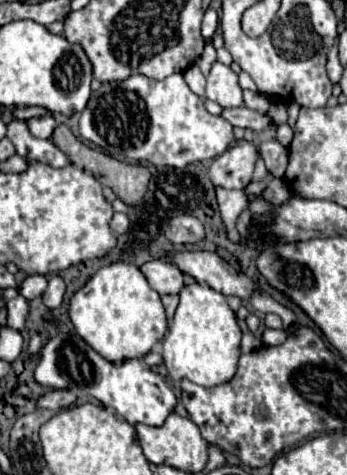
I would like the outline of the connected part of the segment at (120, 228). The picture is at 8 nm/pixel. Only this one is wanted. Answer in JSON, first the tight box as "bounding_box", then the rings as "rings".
{"bounding_box":[109,213,129,233],"rings":[[[115,213],[109,225],[111,225],[113,233],[125,233],[129,229],[129,219],[125,213]]]}

